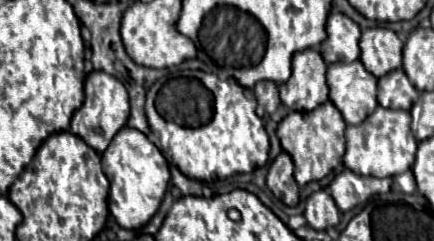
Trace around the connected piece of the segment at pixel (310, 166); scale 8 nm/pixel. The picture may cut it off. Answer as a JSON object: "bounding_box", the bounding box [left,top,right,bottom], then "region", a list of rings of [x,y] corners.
{"bounding_box":[277,101,345,187],"region":[[[327,101],[319,105],[315,111],[295,111],[289,113],[277,129],[277,137],[281,139],[281,147],[291,155],[295,163],[295,181],[303,187],[309,181],[323,179],[329,175],[341,161],[341,155],[345,153],[345,121],[337,107]]]}

